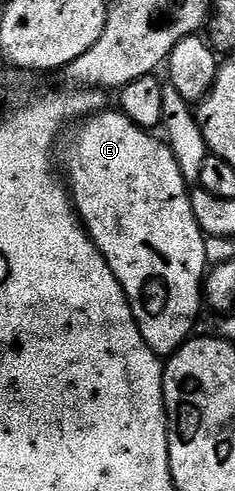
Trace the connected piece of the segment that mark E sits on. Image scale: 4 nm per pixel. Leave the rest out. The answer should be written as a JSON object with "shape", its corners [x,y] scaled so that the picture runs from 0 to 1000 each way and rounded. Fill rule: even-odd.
{"shape":[[[434,222],[409,234],[340,244],[289,269],[294,285],[289,275],[272,285],[268,356],[328,444],[532,593],[557,637],[591,662],[591,678],[609,678],[609,695],[626,695],[672,727],[715,727],[826,680],[838,640],[864,627],[881,481],[847,466],[847,450],[813,418],[809,375],[791,371],[719,293],[668,285],[651,277],[664,273],[621,261],[579,259],[511,224],[464,224]]]}

